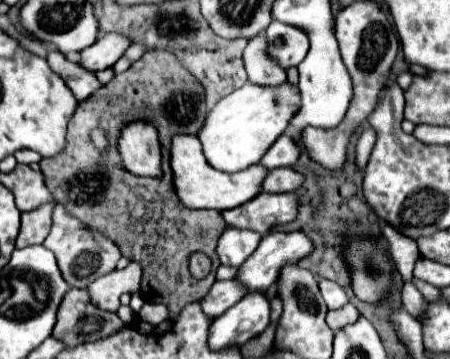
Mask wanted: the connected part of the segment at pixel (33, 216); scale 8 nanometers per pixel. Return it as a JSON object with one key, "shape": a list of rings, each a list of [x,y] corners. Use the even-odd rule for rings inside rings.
{"shape":[[[44,203],[30,213],[22,213],[22,229],[16,239],[16,247],[28,247],[42,243],[52,229],[52,203]]]}

